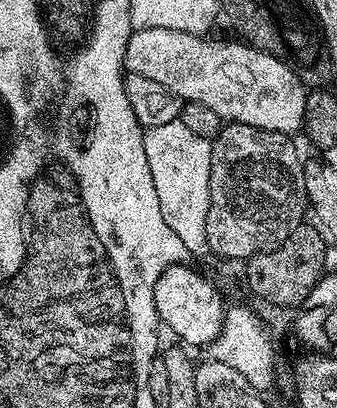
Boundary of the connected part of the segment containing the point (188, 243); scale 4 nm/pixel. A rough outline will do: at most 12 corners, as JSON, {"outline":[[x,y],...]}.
{"outline":[[181,121],[145,130],[165,226],[201,258],[213,143]]}

